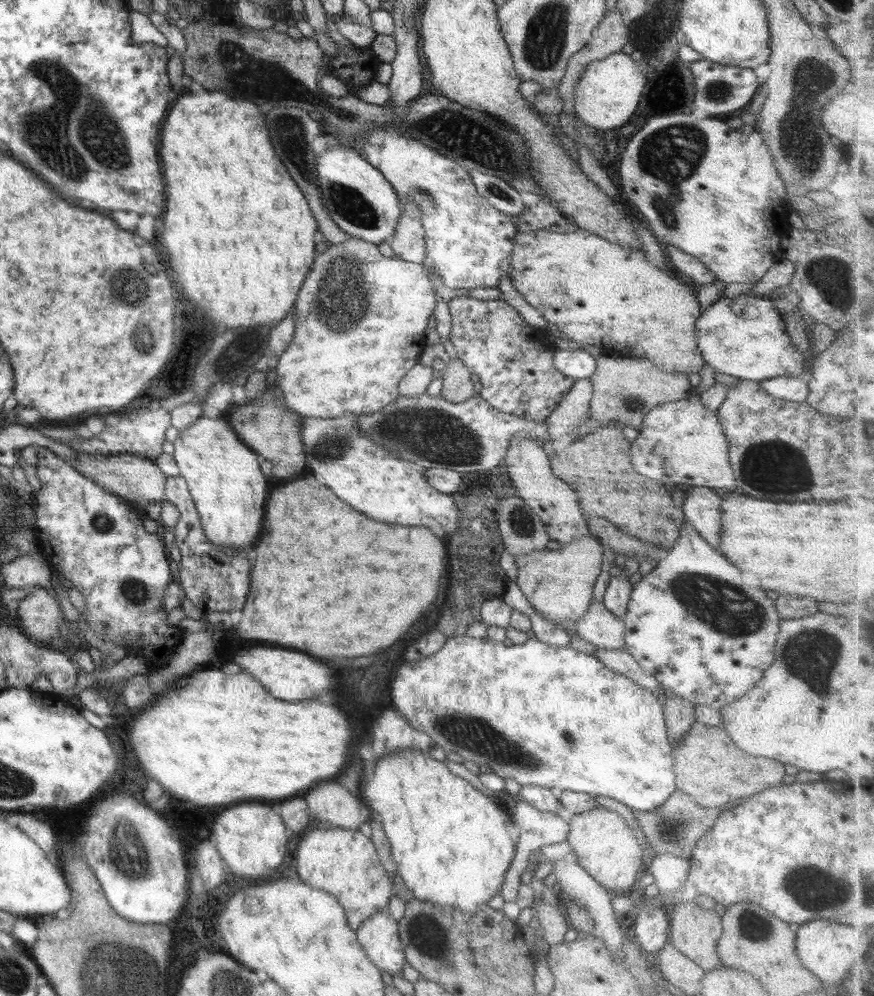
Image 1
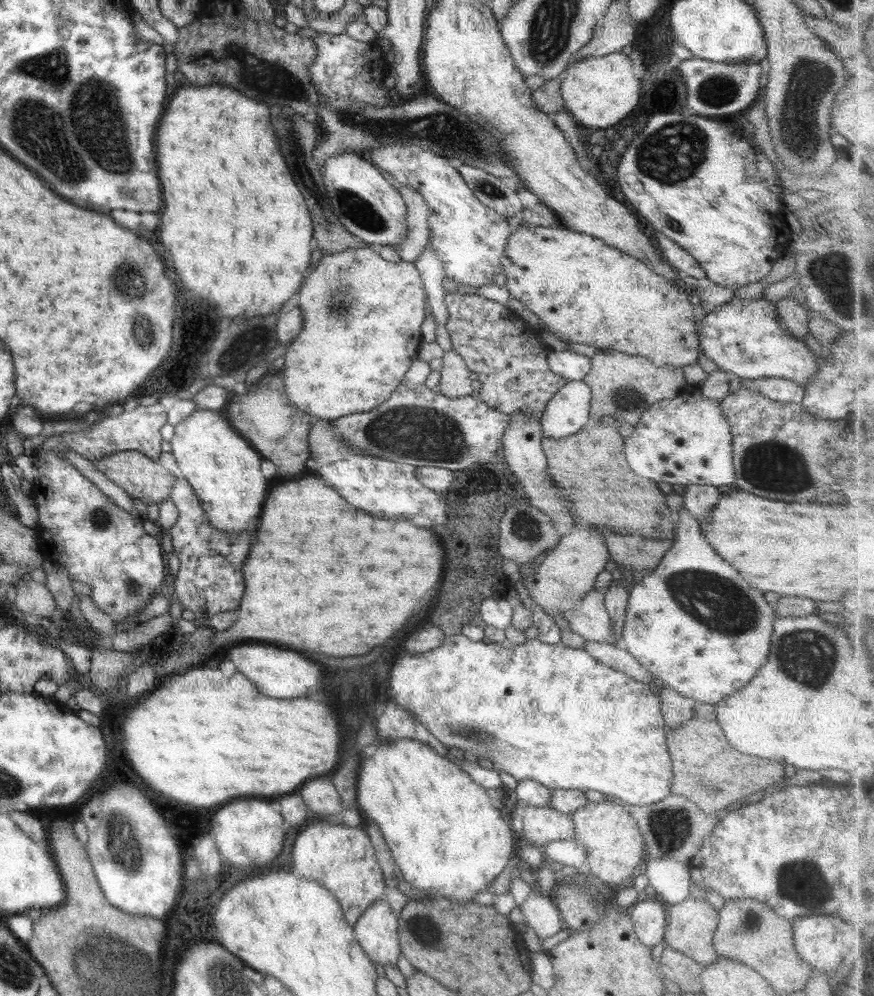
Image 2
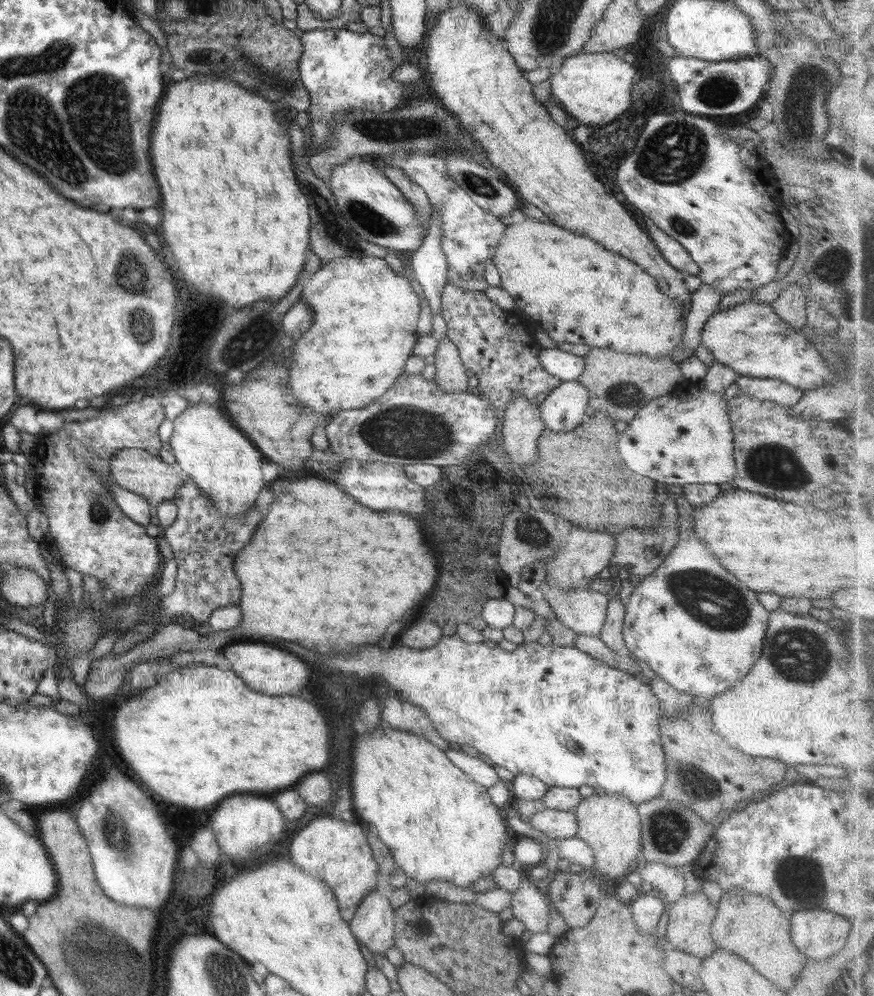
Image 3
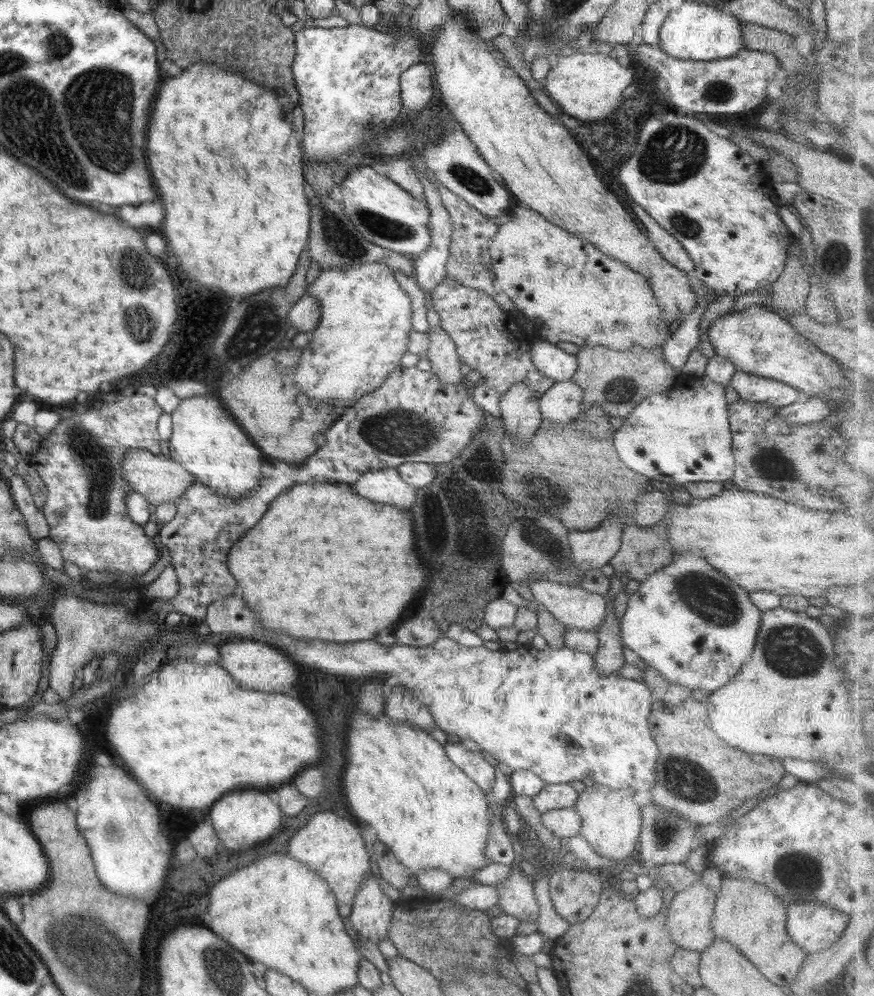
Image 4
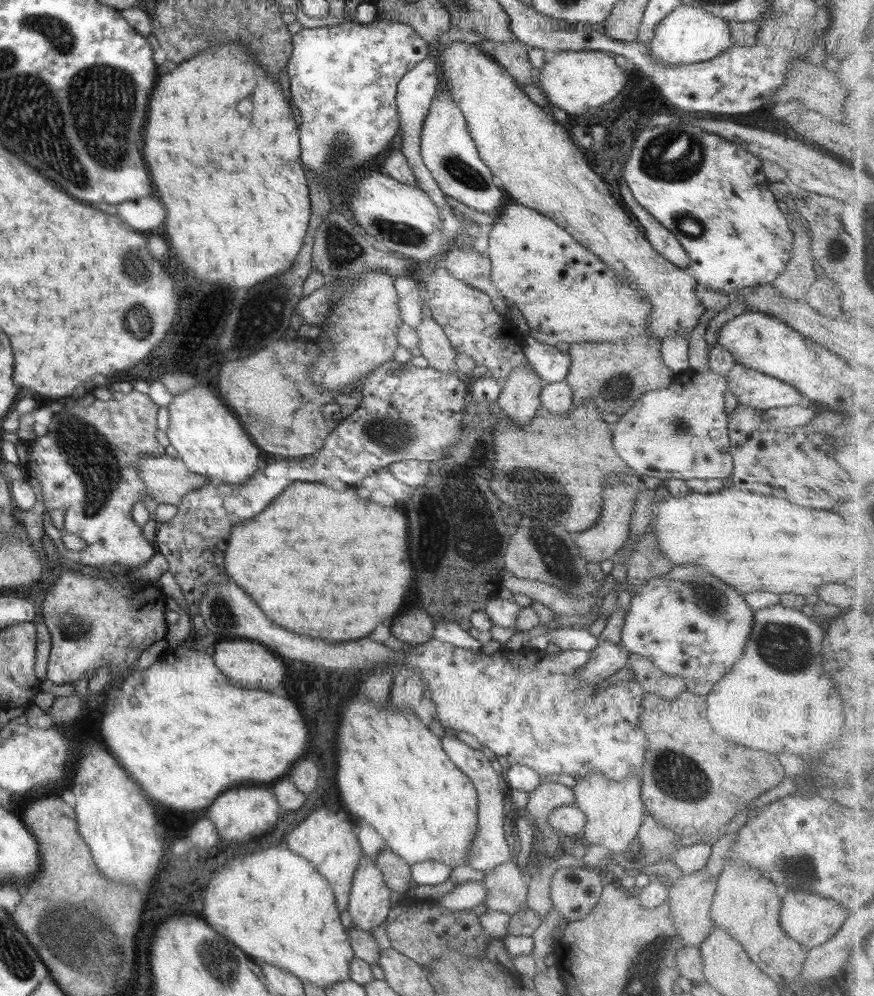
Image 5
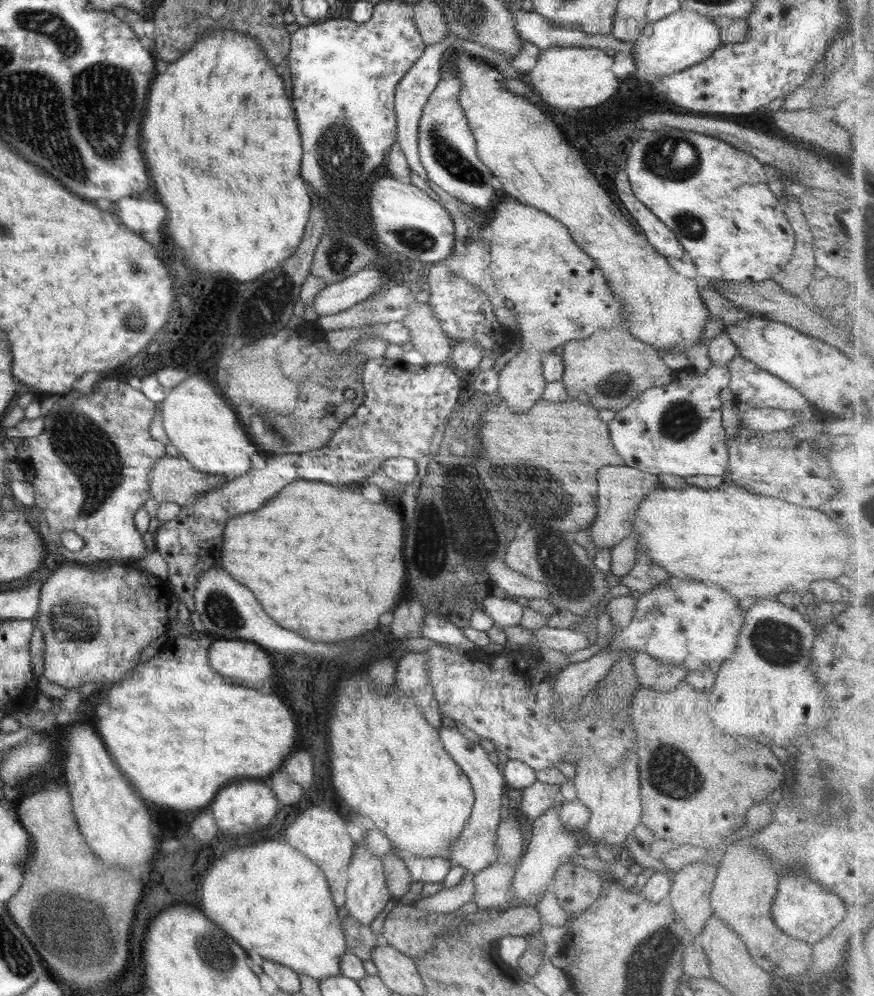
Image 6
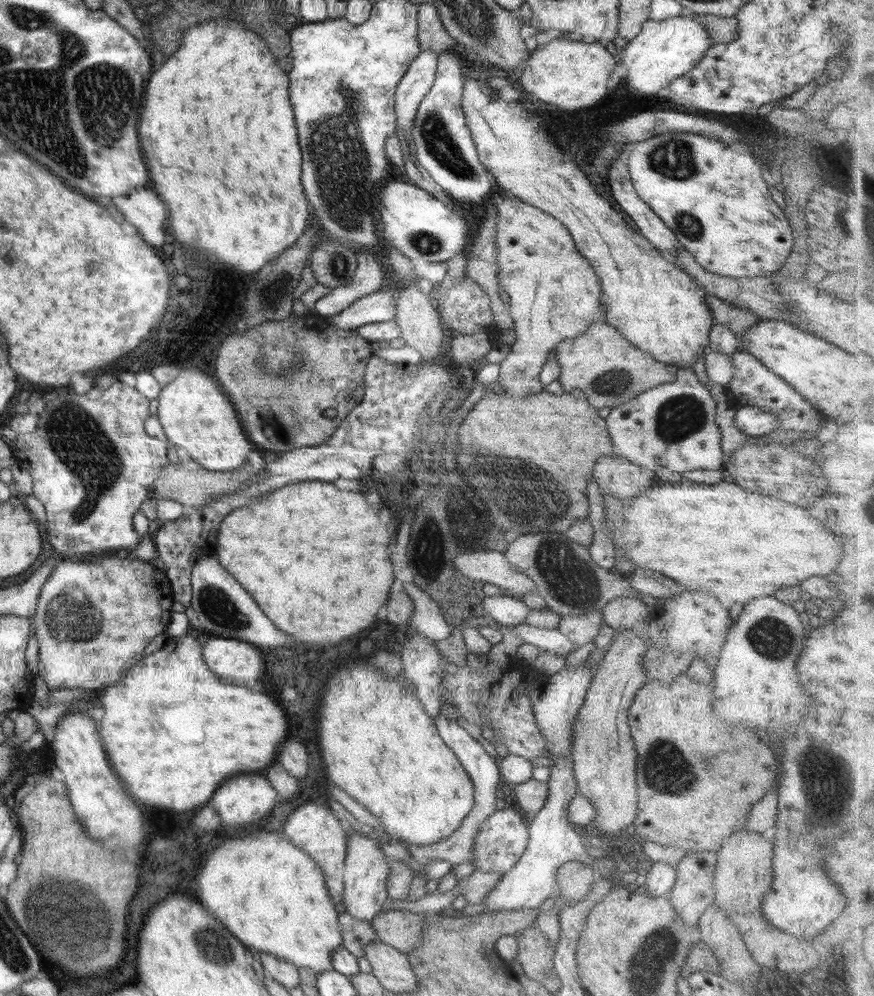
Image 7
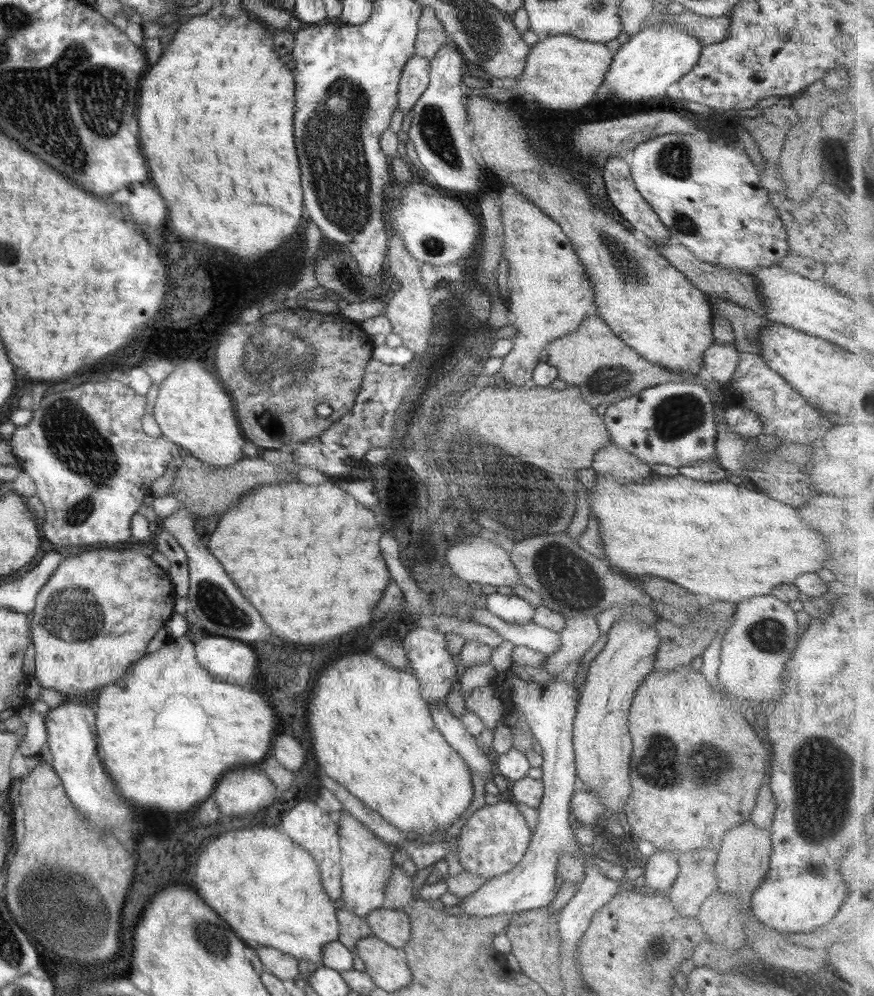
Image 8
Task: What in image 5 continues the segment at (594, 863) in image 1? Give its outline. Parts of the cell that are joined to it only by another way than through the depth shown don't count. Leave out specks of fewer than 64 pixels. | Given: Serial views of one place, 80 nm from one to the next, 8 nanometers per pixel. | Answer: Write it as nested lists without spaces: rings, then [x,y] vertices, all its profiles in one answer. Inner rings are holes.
[[[588,773],[573,786],[575,804],[586,816],[581,838],[588,844],[600,845],[606,848],[610,855],[621,860],[630,848],[630,843],[640,830],[646,810],[641,799],[640,778],[628,773],[625,779],[613,781],[600,773]]]

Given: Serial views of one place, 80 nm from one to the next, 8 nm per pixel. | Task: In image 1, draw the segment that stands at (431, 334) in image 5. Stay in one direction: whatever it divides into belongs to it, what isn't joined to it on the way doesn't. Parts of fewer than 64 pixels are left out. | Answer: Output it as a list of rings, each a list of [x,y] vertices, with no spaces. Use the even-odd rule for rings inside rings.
[[[458,357],[448,361],[440,377],[443,380],[442,398],[453,403],[461,403],[478,396],[473,387],[475,376]]]

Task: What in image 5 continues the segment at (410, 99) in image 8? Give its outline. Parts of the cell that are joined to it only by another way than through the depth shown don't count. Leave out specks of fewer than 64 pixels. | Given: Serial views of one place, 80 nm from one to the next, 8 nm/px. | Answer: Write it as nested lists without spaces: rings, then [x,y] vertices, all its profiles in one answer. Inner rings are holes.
[[[437,41],[434,42],[432,45],[432,50],[430,50],[430,53],[428,53],[423,59],[422,62],[419,62],[412,70],[409,70],[401,79],[400,82],[397,84],[397,95],[395,96],[396,104],[397,104],[397,111],[399,114],[399,127],[400,127],[400,133],[398,134],[398,147],[401,149],[401,151],[405,154],[405,157],[407,158],[408,164],[410,165],[410,168],[412,169],[412,172],[414,173],[414,176],[417,178],[418,182],[422,185],[422,190],[430,196],[430,200],[434,201],[434,206],[438,208],[438,212],[440,212],[440,219],[442,219],[442,227],[440,227],[440,234],[446,238],[446,240],[449,242],[447,244],[447,250],[443,252],[442,254],[439,254],[438,256],[435,256],[434,259],[430,261],[424,261],[424,263],[416,263],[415,267],[418,270],[418,274],[421,276],[422,280],[426,282],[429,279],[429,276],[434,274],[434,270],[438,270],[438,268],[441,267],[441,262],[444,260],[444,256],[446,252],[449,250],[449,248],[452,247],[452,242],[454,242],[454,238],[456,238],[456,234],[462,232],[462,226],[460,224],[460,219],[458,219],[450,210],[450,206],[448,206],[444,192],[442,192],[442,189],[438,186],[438,183],[434,180],[434,177],[432,176],[432,173],[426,168],[426,165],[423,163],[423,158],[421,157],[421,128],[424,122],[424,119],[426,118],[426,115],[428,114],[432,99],[434,98],[434,95],[437,93],[438,89],[442,87],[442,80],[441,75],[438,74],[436,71],[436,68],[438,65],[436,65],[436,60],[434,60],[434,56],[436,56],[436,52],[440,53],[441,48],[443,48],[443,41]]]

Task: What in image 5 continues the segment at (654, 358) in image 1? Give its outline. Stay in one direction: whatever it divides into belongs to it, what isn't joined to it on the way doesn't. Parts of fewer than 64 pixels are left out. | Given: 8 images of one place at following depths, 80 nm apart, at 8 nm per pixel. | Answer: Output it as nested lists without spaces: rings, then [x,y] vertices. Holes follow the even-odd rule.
[[[512,201],[506,202],[498,217],[496,224],[491,226],[491,231],[489,232],[488,258],[491,264],[491,279],[498,293],[503,296],[503,300],[508,300],[511,304],[514,304],[522,312],[522,316],[526,318],[528,334],[532,336],[532,342],[554,346],[559,342],[568,343],[569,345],[582,344],[584,342],[610,342],[610,344],[618,344],[618,342],[622,342],[624,336],[646,335],[647,316],[651,311],[649,300],[637,288],[631,288],[628,282],[621,280],[617,276],[618,273],[614,273],[610,267],[606,267],[602,260],[598,259],[593,252],[584,248],[562,226],[558,226],[558,224],[554,223],[554,220],[532,210],[532,208],[527,208],[522,204],[515,204]]]

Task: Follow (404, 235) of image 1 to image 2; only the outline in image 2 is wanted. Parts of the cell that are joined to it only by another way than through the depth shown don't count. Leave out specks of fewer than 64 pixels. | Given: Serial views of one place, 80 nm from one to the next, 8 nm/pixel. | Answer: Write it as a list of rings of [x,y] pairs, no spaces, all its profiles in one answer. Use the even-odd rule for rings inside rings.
[[[400,183],[393,185],[406,204],[406,239],[394,248],[400,255],[401,261],[414,263],[420,258],[425,246],[429,244],[430,230],[427,220],[430,208],[426,206],[422,194],[415,188]]]

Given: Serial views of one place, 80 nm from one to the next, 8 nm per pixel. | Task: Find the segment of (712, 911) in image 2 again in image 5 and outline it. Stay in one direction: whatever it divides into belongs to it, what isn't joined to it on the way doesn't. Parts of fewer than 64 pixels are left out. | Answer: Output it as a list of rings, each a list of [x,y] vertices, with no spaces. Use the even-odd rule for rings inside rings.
[[[703,867],[691,873],[684,874],[669,888],[668,903],[672,919],[677,927],[677,934],[686,947],[698,947],[717,926],[710,916],[711,904],[717,887],[717,878]]]

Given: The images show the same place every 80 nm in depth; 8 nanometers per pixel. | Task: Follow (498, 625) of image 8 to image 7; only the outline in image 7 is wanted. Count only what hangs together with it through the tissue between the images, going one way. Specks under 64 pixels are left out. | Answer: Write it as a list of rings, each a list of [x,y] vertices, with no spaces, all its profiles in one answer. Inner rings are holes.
[[[524,622],[511,627],[503,625],[503,630],[513,632],[518,638],[522,639],[524,644],[533,644],[542,652],[568,655],[577,648],[569,636],[562,634],[556,628],[538,628]]]

